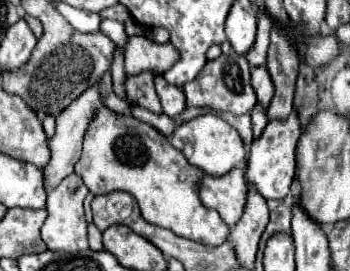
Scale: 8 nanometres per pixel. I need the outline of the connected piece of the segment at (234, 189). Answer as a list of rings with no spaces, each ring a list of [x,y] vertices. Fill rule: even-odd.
[[[234,167],[224,177],[204,175],[200,181],[200,199],[204,207],[218,211],[228,227],[234,227],[248,199],[248,183],[244,181],[242,167]]]

